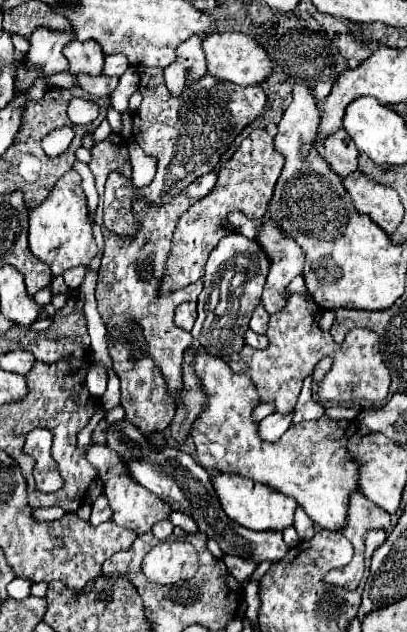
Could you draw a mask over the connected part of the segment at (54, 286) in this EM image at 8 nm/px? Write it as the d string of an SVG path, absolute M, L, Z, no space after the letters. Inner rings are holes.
M58 276L54 277L54 279L52 280L51 283L51 290L52 290L52 294L57 294L57 293L65 293L68 294L70 297L73 296L74 293L74 297L78 297L79 291L78 289L71 289L69 288L65 282L64 279L58 278Z

